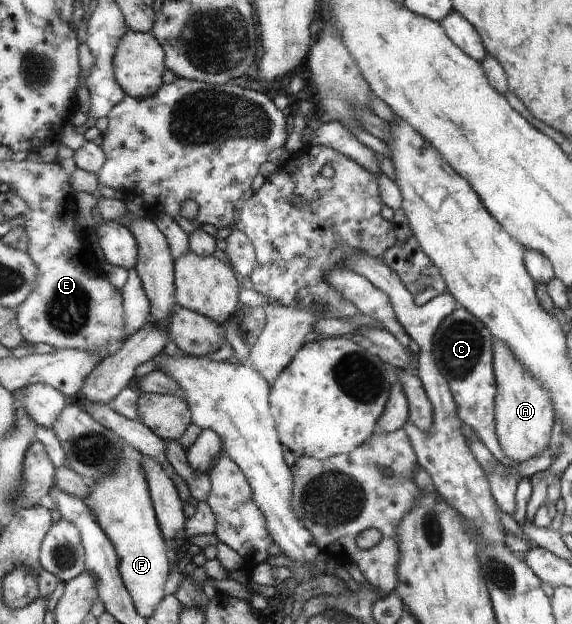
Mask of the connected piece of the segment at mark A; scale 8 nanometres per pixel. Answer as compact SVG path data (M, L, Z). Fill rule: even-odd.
M494 341L494 372L498 384L498 393L495 395L495 434L504 457L510 463L520 465L540 456L548 446L554 424L551 395L499 341Z

